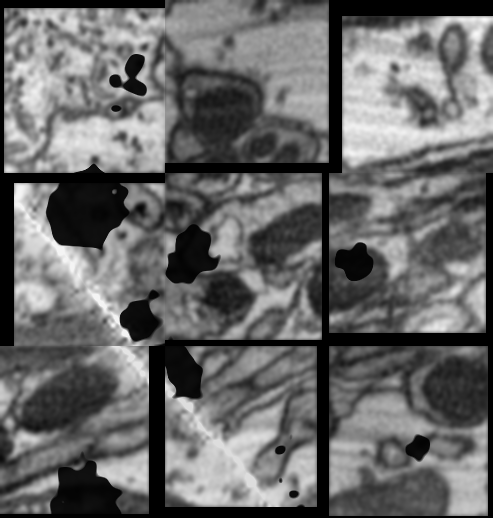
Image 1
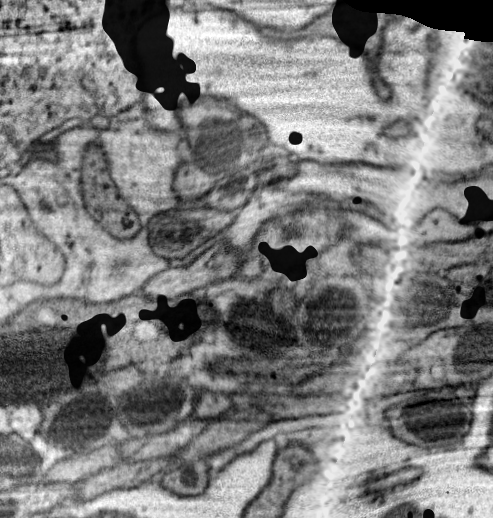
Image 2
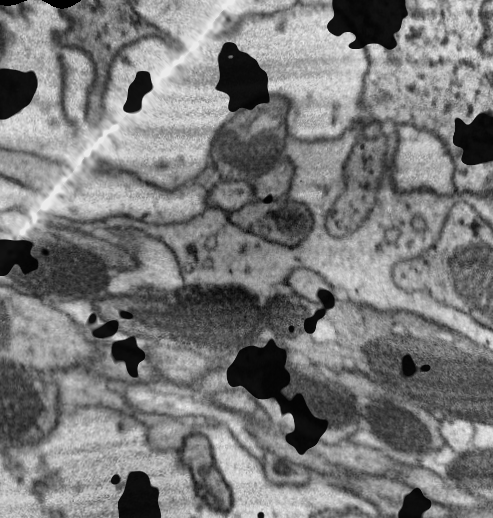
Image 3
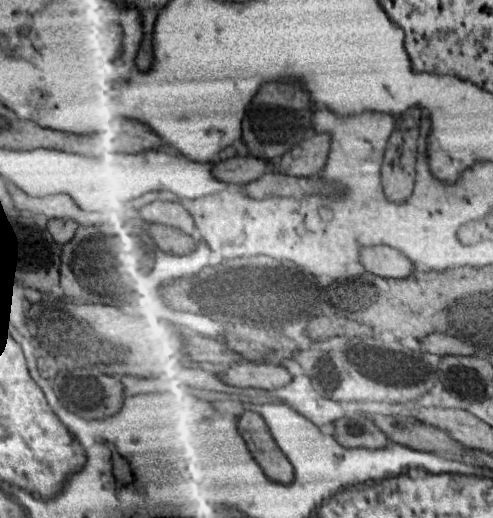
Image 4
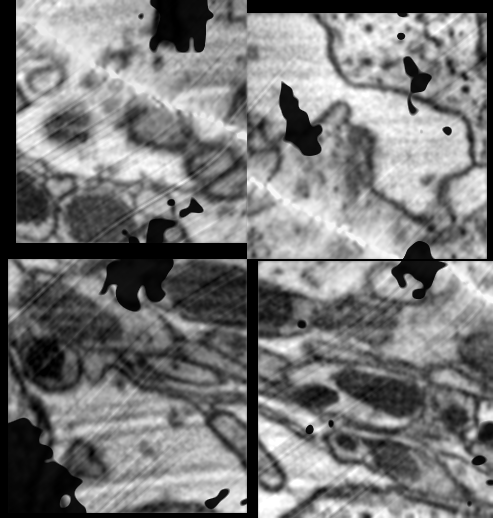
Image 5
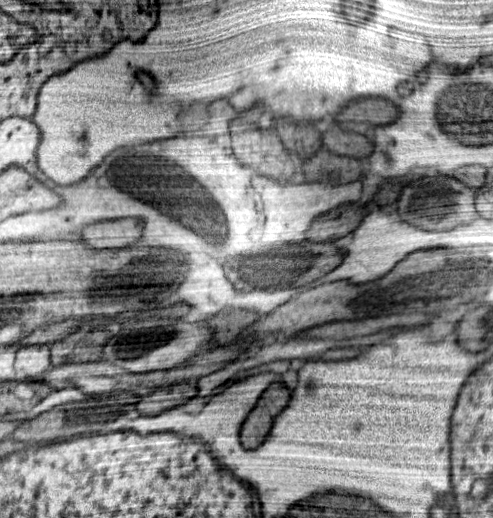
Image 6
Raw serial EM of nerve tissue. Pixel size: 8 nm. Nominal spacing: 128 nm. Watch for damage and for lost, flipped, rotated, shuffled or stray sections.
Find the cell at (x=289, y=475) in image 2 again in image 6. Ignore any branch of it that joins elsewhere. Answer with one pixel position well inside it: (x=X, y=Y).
(x=253, y=431)

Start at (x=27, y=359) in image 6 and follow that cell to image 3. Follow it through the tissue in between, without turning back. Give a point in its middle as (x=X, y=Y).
(x=457, y=430)

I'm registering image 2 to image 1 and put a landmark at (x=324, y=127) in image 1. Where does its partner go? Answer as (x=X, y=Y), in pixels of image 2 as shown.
(x=312, y=148)

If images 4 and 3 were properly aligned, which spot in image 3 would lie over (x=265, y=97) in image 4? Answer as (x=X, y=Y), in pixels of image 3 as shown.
(x=230, y=134)

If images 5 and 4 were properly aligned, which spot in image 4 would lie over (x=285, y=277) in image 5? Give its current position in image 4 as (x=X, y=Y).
(x=309, y=263)

